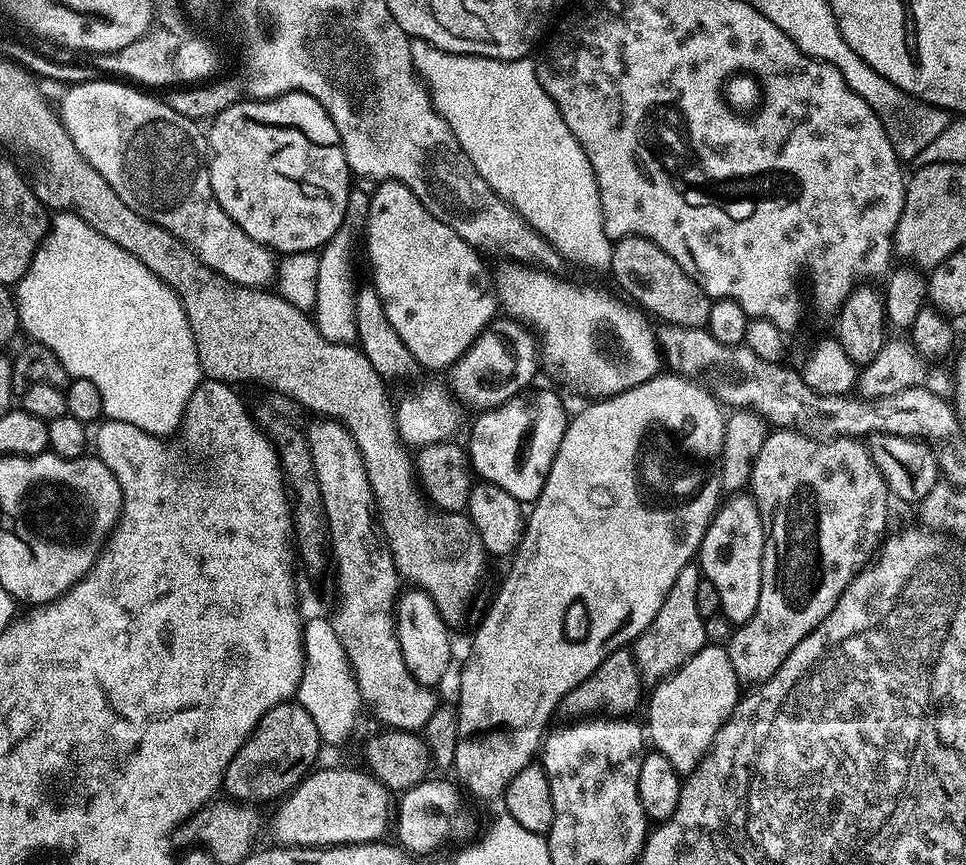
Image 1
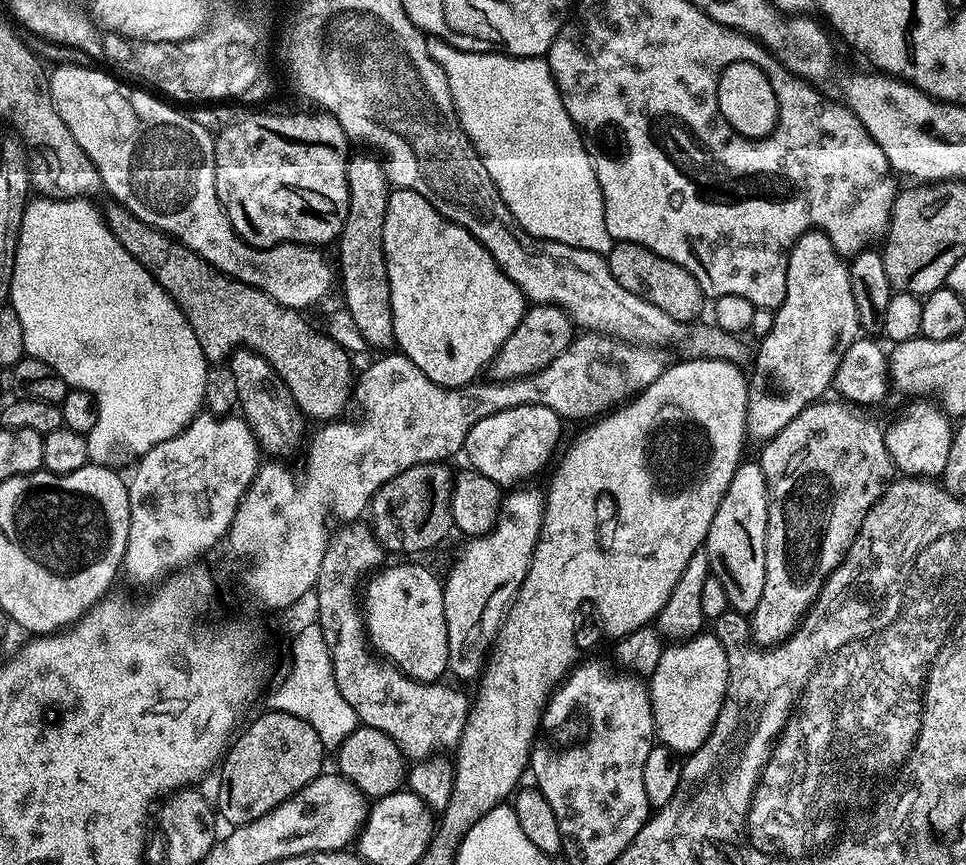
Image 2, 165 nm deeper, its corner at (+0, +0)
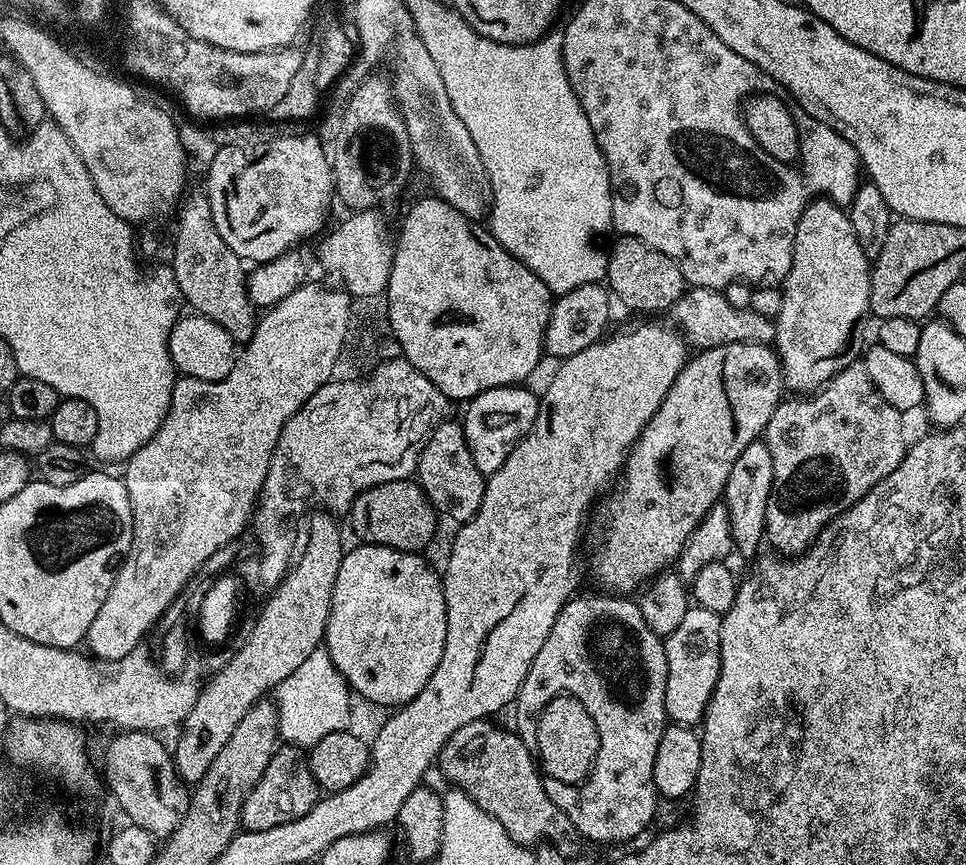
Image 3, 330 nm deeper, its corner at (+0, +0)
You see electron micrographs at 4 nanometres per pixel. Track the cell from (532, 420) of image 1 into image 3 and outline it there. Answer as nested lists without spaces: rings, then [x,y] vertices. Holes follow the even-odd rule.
[[[509,386],[491,388],[467,401],[462,419],[465,441],[468,443],[474,464],[483,474],[491,474],[500,469],[506,458],[514,450],[519,440],[532,431],[536,415],[540,409],[540,400],[528,389],[528,386]]]

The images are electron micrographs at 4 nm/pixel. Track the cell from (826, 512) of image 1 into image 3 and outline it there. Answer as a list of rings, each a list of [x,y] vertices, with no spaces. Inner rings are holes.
[[[862,362],[846,366],[837,376],[830,378],[823,388],[807,398],[781,399],[779,406],[774,410],[774,414],[770,414],[770,422],[765,426],[762,437],[764,444],[770,450],[770,458],[774,462],[774,482],[772,483],[766,514],[764,515],[764,531],[767,543],[772,543],[773,549],[771,548],[771,551],[784,558],[803,556],[815,544],[817,536],[820,535],[820,532],[830,521],[836,519],[850,506],[854,506],[854,502],[858,502],[870,489],[878,486],[878,482],[882,482],[882,478],[894,474],[894,470],[898,470],[898,466],[903,462],[906,451],[904,420],[905,417],[901,412],[894,406],[890,406],[890,402],[886,402],[882,398],[882,394],[878,394],[874,382],[870,382],[870,378],[866,374],[866,366]]]

